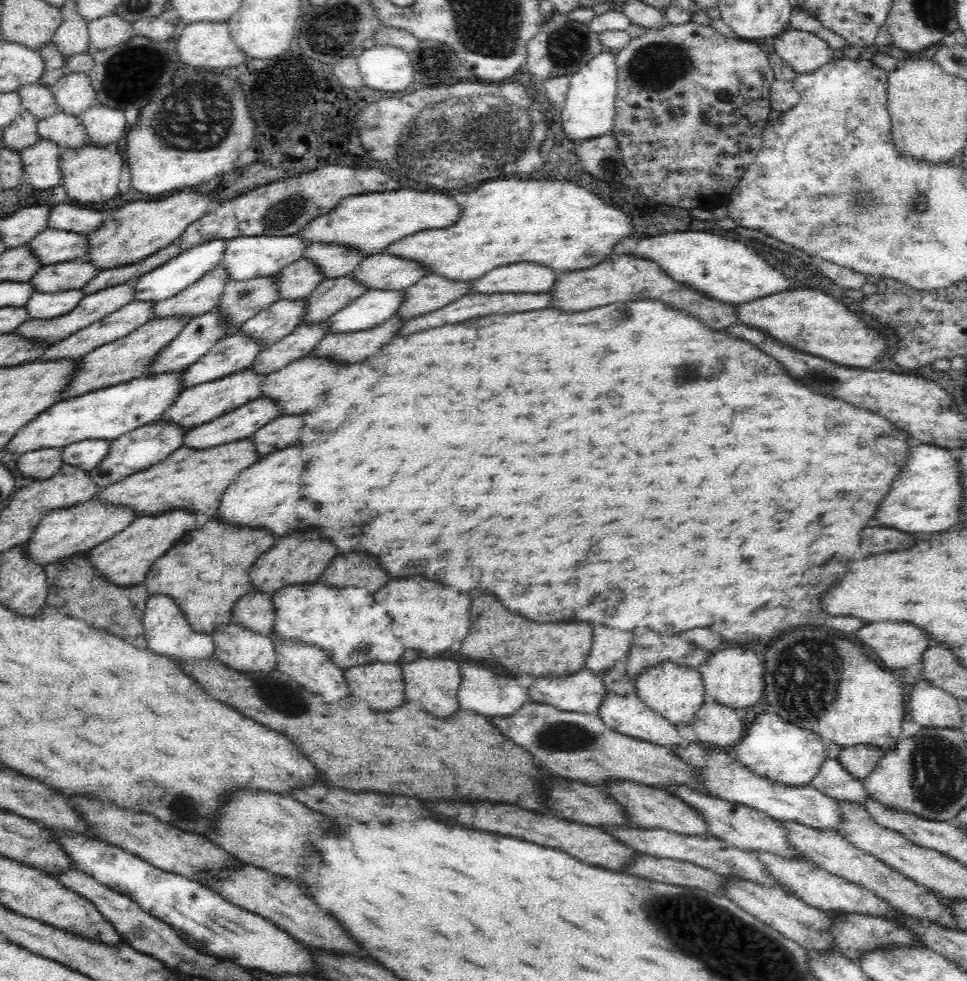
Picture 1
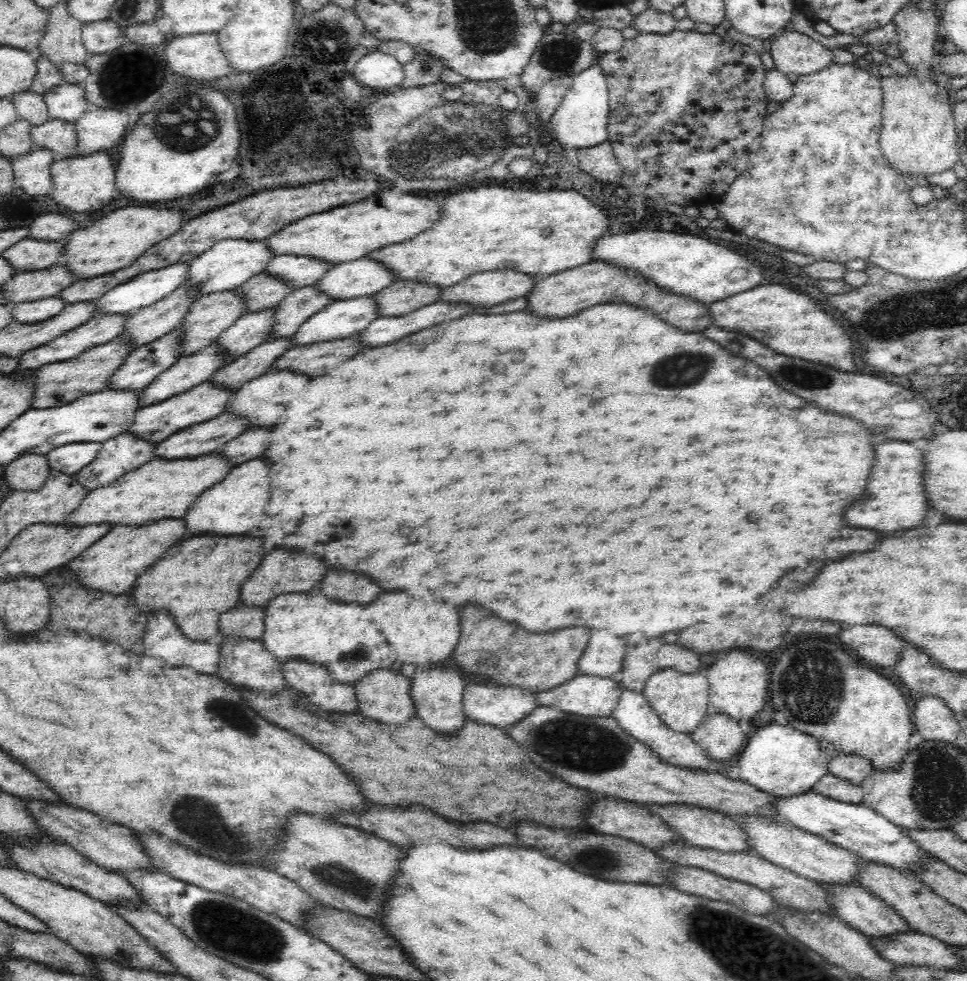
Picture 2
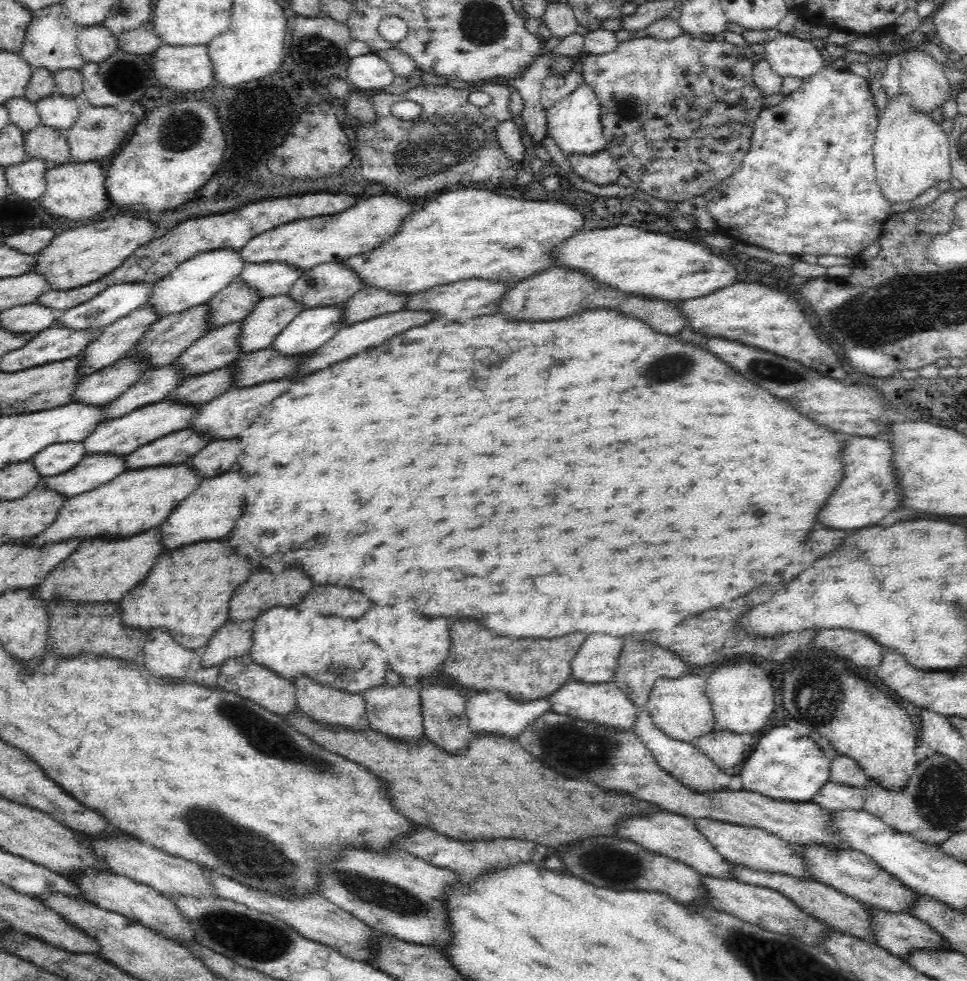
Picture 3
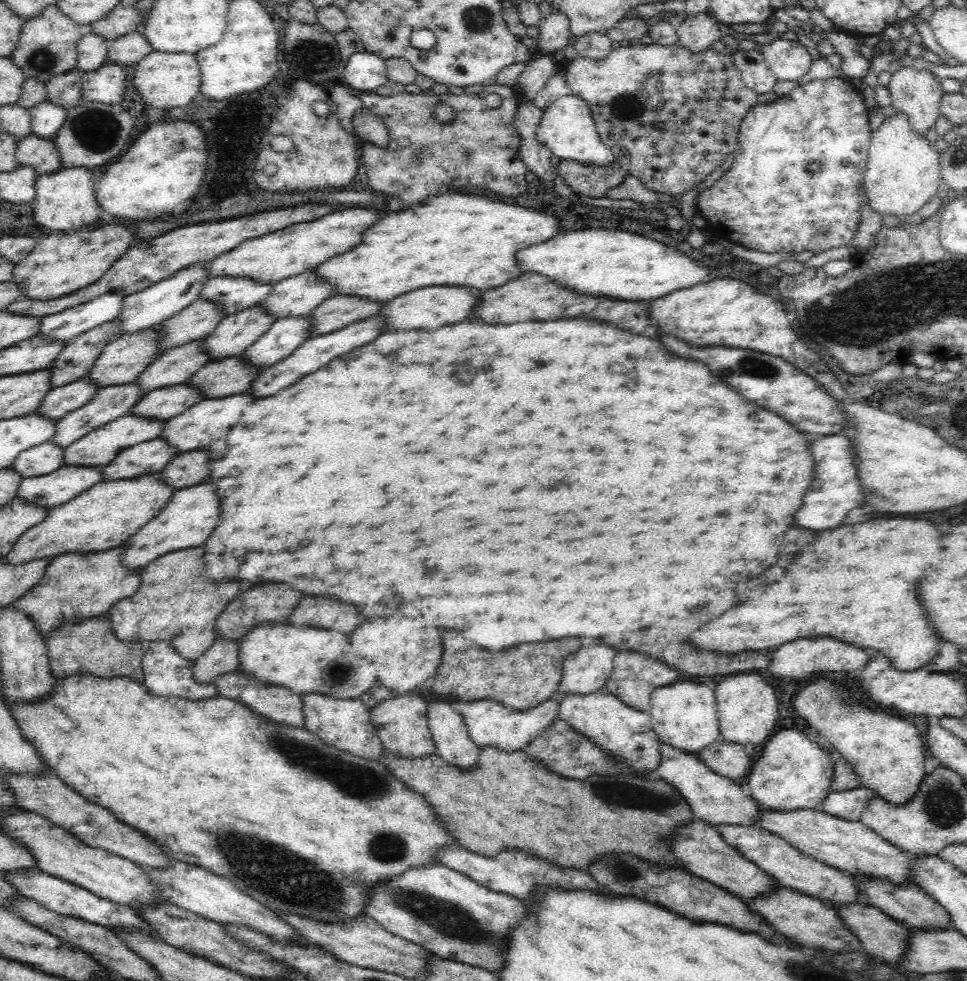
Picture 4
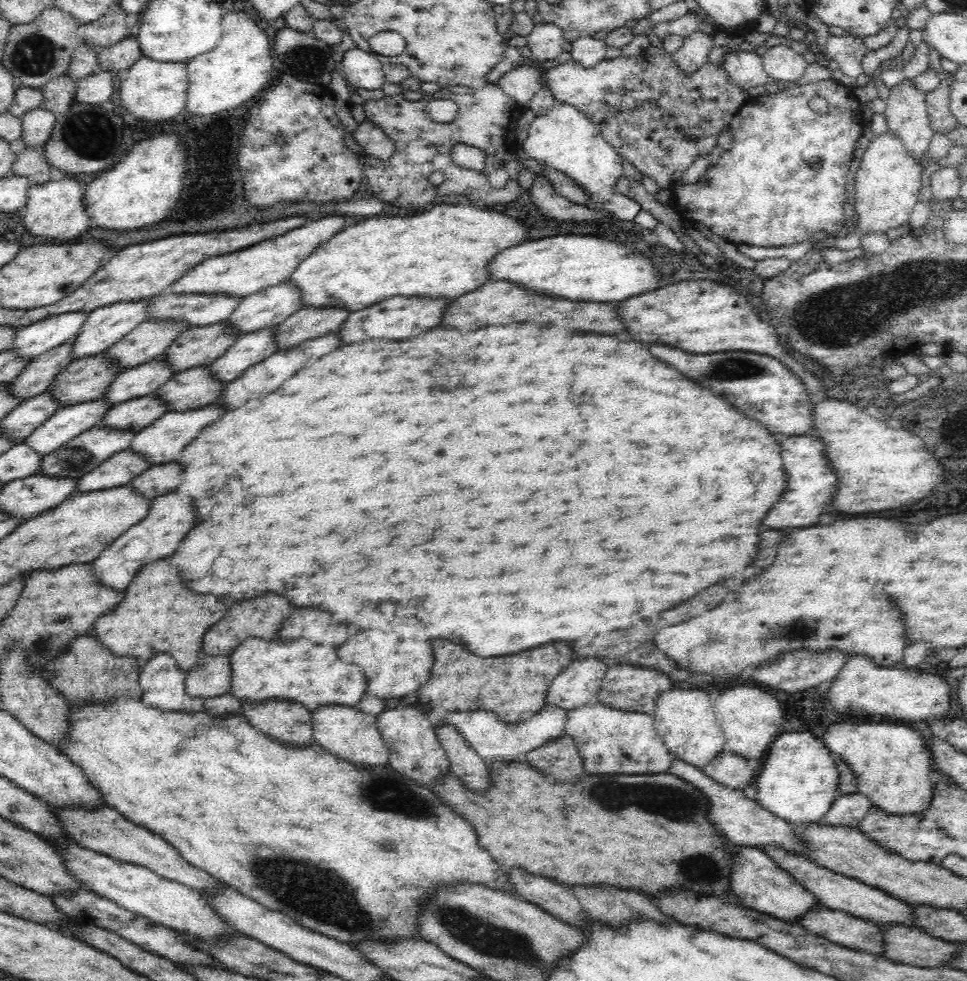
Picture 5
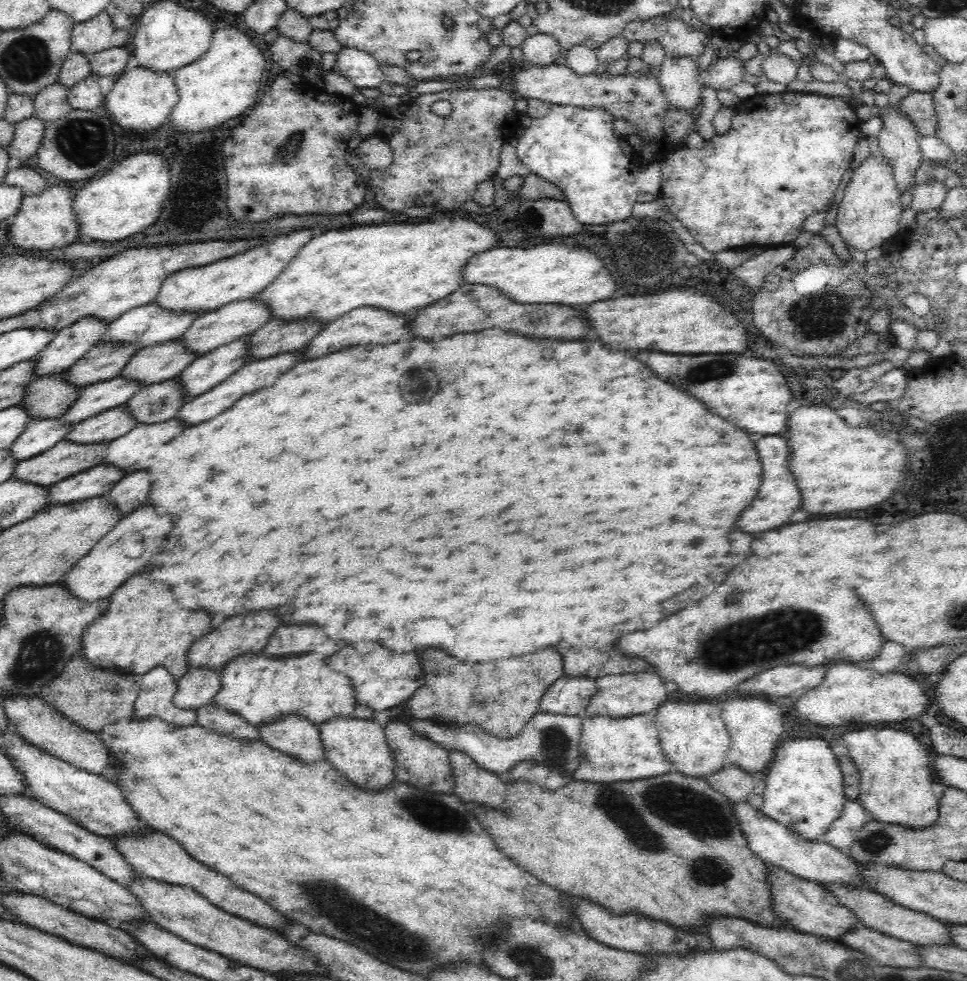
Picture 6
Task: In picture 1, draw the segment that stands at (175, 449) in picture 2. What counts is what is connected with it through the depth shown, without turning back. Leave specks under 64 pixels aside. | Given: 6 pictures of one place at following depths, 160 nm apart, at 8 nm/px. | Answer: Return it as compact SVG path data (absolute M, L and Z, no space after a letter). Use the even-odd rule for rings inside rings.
M262 395L232 412L193 427L185 436L184 446L204 450L204 448L249 438L282 414L281 406L275 400Z

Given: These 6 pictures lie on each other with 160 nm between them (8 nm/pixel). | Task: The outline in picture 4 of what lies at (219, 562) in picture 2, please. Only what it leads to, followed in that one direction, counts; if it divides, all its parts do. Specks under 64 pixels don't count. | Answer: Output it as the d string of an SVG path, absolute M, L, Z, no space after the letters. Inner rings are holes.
M190 548L166 554L156 562L150 562L142 572L142 586L138 588L138 592L115 602L108 612L115 635L120 640L136 639L145 646L154 640L165 640L175 647L182 658L188 660L200 658L218 637L215 624L222 610L240 592L238 580L222 580L222 582L212 580L212 576L204 566L202 556L204 556L202 548Z

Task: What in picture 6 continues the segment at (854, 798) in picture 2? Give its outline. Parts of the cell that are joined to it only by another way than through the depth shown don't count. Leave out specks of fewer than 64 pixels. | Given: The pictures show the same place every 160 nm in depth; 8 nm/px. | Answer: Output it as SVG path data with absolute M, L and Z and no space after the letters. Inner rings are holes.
M860 798L847 799L842 812L838 814L838 818L832 822L830 829L821 839L830 846L845 851L851 848L852 843L856 840L856 834L859 834L862 826L872 818L871 813L862 806Z

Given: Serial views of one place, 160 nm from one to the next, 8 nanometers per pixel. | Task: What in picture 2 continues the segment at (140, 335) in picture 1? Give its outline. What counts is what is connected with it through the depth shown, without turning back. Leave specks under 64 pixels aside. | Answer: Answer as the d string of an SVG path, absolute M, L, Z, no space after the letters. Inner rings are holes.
M120 336L110 342L96 345L90 350L85 350L74 358L54 364L50 363L38 370L30 370L28 374L32 374L36 378L34 409L64 406L69 402L74 402L77 398L108 388L111 376L120 370L120 366L134 349L136 348L131 347L131 340L127 336Z

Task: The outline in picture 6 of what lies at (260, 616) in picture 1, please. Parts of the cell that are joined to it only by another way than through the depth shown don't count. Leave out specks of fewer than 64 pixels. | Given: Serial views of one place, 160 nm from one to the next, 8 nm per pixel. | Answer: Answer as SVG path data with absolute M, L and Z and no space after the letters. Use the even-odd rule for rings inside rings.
M205 666L192 667L184 677L177 680L178 687L173 701L180 709L193 708L213 702L222 686L220 670L210 670Z

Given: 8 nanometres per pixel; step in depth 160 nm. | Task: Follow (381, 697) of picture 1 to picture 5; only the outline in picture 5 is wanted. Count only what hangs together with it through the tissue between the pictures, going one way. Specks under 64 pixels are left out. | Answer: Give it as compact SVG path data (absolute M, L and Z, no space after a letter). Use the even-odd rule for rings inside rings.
M400 704L384 709L376 716L376 724L389 752L386 763L395 771L424 787L432 786L436 778L449 773L448 757L436 738L435 725L430 723L425 708L417 704Z

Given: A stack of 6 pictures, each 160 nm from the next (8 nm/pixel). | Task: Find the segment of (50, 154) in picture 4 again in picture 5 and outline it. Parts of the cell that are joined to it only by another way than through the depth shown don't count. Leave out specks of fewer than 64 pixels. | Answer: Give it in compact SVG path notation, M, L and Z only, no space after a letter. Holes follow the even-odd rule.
M25 147L16 155L11 174L27 176L34 185L44 184L57 174L49 165L43 148Z

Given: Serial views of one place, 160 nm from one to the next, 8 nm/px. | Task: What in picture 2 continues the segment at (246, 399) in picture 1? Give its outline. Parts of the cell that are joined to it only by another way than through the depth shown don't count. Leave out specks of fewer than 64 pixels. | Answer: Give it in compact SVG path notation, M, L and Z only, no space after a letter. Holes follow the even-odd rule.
M209 380L190 388L186 392L163 400L162 402L142 407L136 414L132 426L129 426L129 432L134 436L151 440L153 442L162 442L171 434L187 429L189 426L208 422L215 416L222 414L227 410L228 403L235 397L237 390L228 390L223 386L218 386Z

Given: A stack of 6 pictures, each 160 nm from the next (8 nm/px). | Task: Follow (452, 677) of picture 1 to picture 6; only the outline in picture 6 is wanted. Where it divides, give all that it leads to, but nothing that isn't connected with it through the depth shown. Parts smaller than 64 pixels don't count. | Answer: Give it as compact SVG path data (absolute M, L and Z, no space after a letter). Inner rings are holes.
M448 750L455 785L452 790L465 803L504 808L504 781L497 774L480 768L461 750Z

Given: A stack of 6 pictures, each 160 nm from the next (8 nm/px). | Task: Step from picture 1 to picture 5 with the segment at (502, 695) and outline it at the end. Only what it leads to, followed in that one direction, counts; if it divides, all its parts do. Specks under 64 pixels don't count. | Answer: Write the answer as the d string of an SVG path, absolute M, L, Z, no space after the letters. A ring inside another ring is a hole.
M546 704L532 718L512 724L500 720L492 712L488 714L486 710L448 710L443 720L455 726L485 762L494 758L503 758L508 762L514 758L521 760L531 750L542 746L546 740L556 740L558 736L562 736L565 732L566 711L555 704Z

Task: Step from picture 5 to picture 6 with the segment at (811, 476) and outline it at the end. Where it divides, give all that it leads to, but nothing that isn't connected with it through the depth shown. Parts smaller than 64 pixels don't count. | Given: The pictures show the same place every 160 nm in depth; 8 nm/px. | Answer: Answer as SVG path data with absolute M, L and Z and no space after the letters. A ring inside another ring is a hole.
M786 434L765 436L762 440L756 442L758 456L762 460L764 476L762 476L762 486L758 498L752 502L752 506L740 514L736 528L742 532L764 532L772 530L778 526L784 526L790 522L790 516L798 510L801 510L802 498L800 490L796 486L796 478L792 478L789 465L789 446L788 441L791 439Z

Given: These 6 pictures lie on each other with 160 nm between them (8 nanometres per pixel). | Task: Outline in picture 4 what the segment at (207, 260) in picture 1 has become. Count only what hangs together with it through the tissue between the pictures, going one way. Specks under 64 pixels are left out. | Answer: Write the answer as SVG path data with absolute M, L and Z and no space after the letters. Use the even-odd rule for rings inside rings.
M108 292L83 305L41 317L39 334L70 342L92 327L114 321L122 310L124 299L126 296Z

